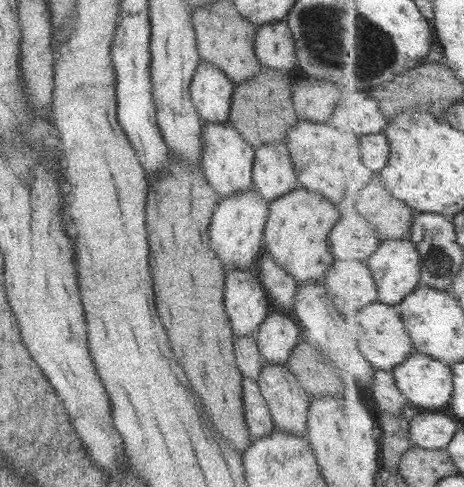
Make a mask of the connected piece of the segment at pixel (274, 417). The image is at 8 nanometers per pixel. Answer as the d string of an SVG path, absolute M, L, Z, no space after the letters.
M262 360L261 372L256 383L265 399L274 428L293 436L305 437L308 431L306 415L311 396L303 390L295 376L289 372L289 368L284 364L269 364Z

